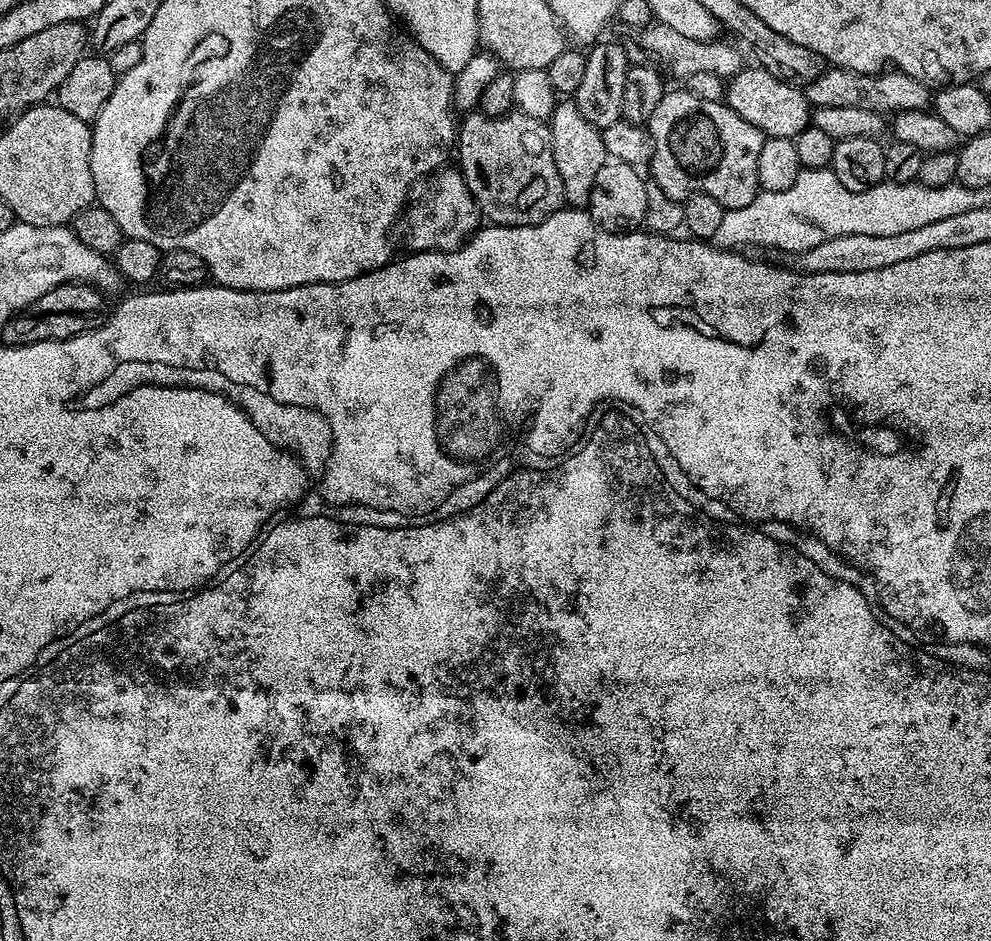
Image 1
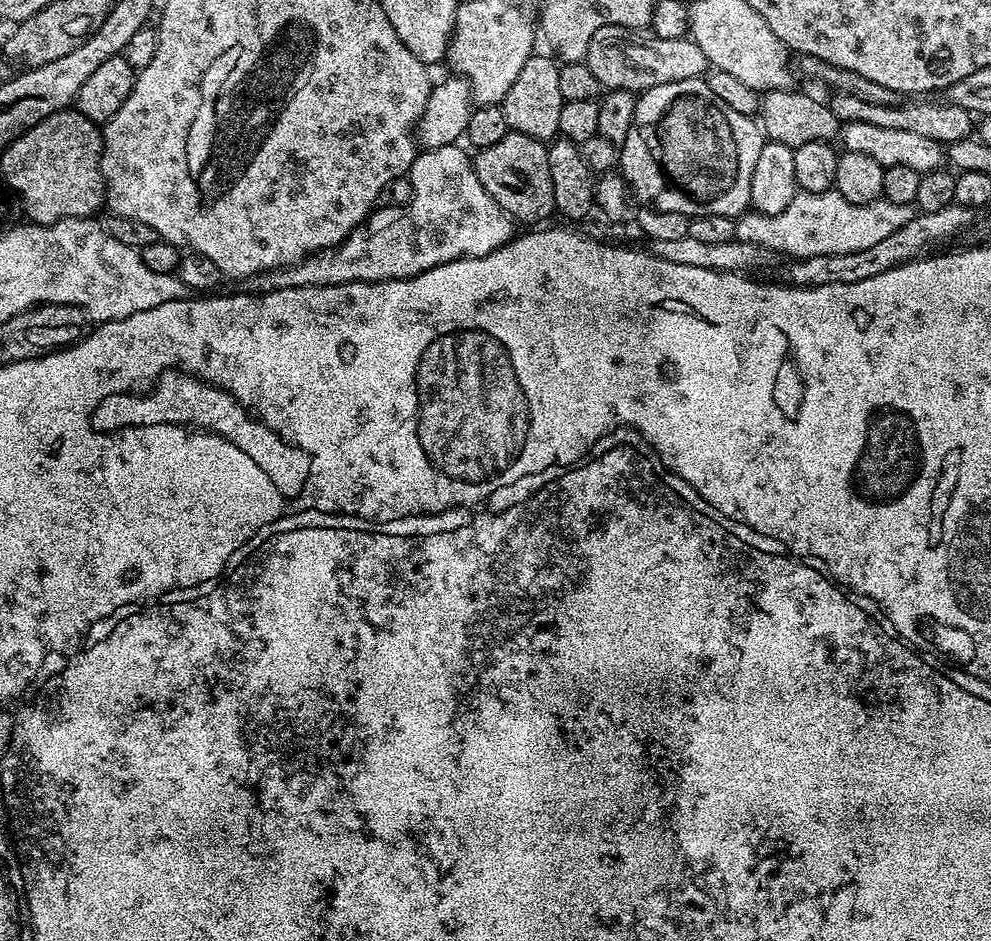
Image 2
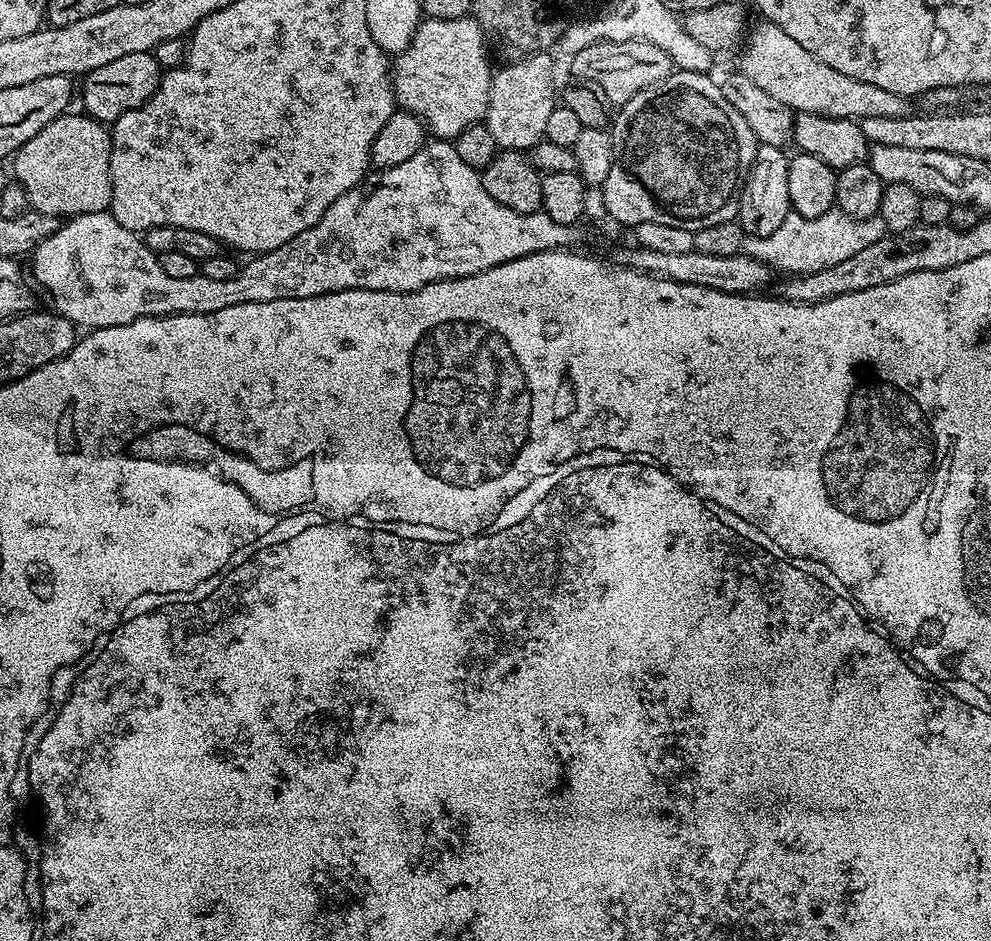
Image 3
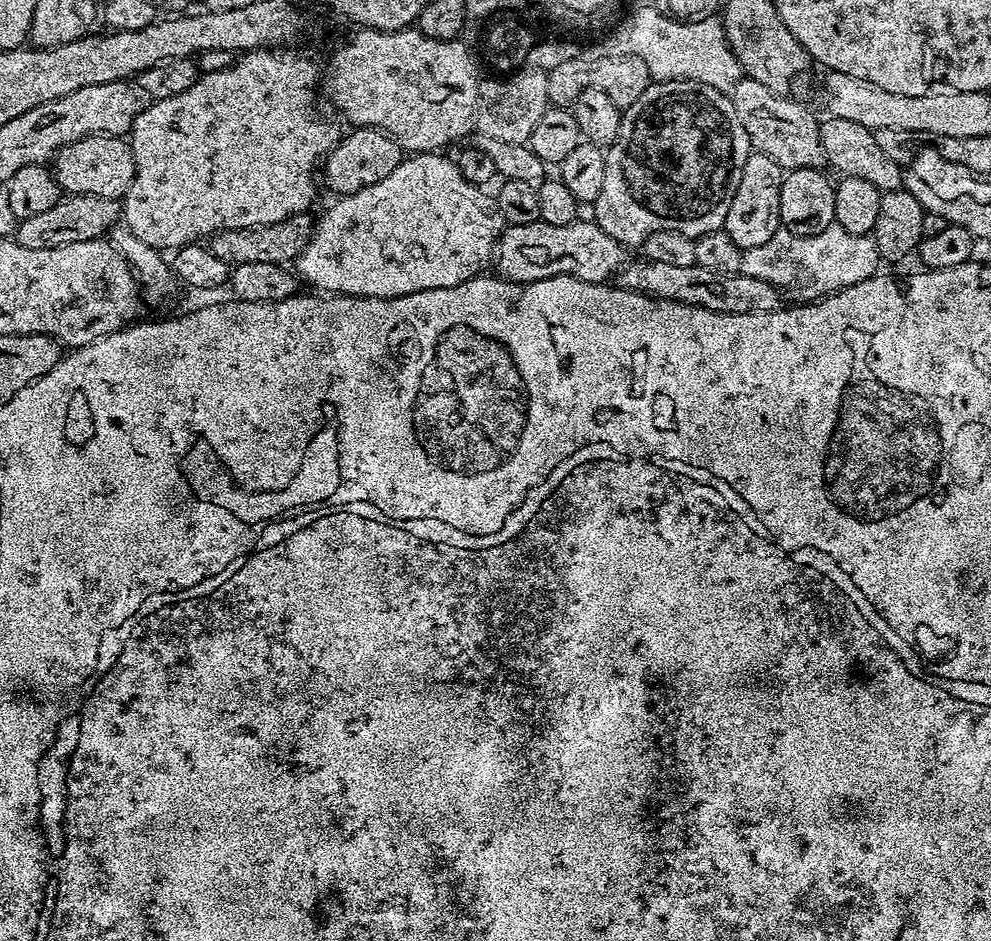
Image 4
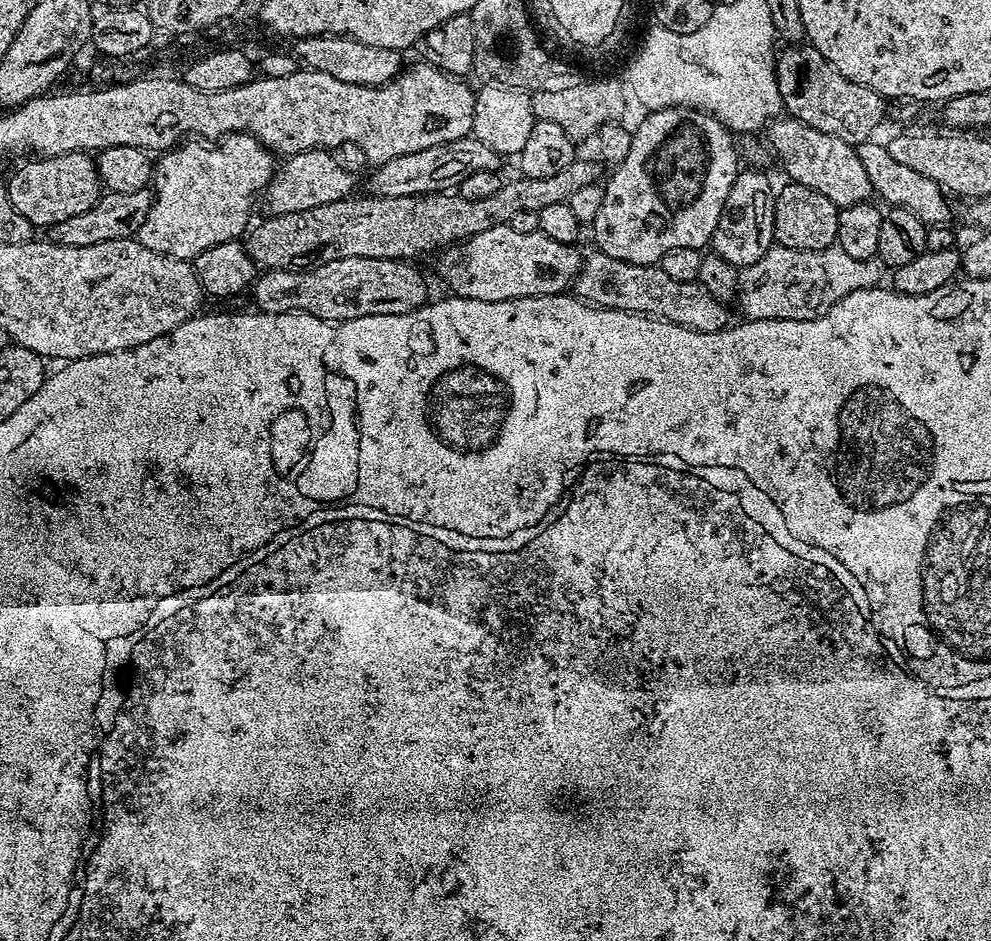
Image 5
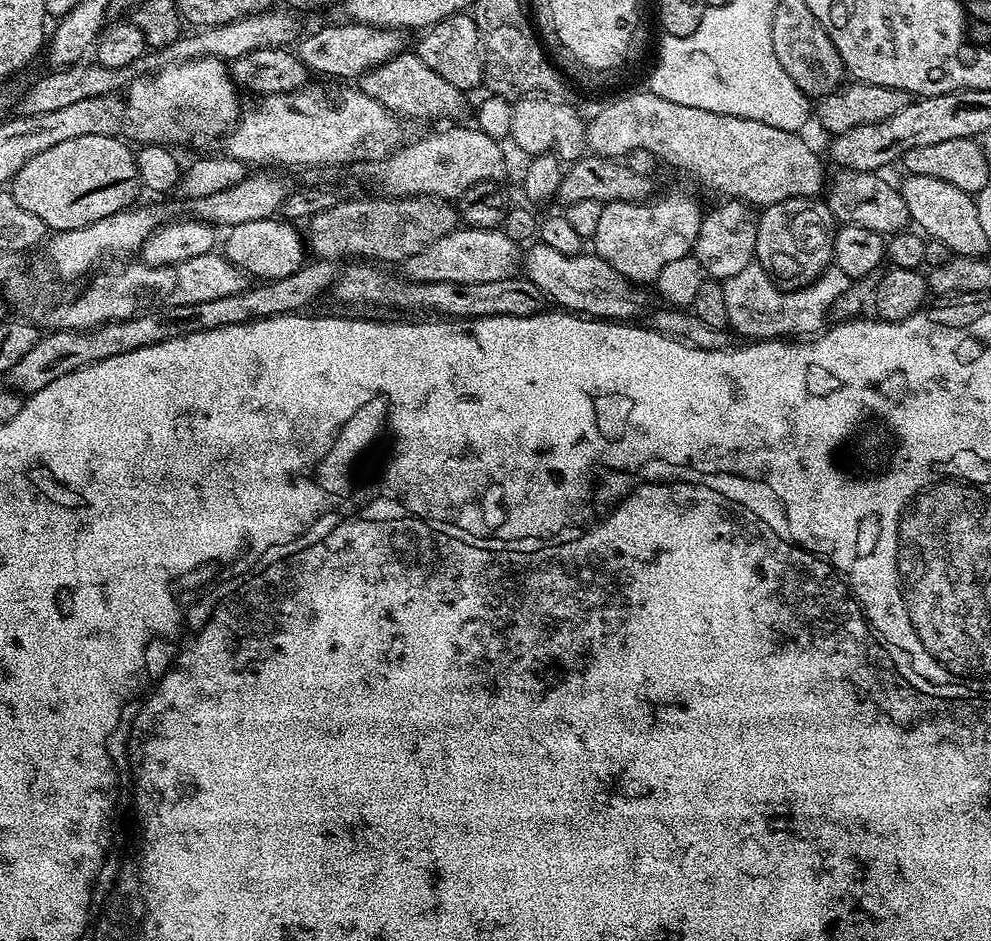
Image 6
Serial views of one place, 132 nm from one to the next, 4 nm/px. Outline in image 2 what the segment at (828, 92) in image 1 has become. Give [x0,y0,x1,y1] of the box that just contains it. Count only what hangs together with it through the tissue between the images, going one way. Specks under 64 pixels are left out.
[827,92,974,146]

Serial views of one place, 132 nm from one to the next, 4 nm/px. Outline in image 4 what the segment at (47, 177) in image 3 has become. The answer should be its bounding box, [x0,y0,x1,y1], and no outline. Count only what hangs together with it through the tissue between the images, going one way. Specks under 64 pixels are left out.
[54,136,134,200]

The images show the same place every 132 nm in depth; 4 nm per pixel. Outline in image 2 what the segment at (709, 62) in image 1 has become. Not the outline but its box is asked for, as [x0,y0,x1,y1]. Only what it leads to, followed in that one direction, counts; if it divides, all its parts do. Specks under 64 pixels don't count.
[586,26,710,94]

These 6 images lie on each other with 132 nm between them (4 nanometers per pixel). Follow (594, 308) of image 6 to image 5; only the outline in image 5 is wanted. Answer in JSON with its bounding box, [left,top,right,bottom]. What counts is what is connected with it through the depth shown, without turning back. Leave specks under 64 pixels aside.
[574,250,730,332]

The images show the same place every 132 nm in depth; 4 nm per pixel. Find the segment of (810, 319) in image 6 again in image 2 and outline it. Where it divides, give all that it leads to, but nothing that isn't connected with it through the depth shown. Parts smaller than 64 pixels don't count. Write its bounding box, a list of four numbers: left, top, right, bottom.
[736,190,914,258]

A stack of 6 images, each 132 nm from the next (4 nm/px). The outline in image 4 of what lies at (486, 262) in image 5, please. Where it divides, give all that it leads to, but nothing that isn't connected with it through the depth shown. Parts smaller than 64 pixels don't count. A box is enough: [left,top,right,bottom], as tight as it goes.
[494,219,626,284]

